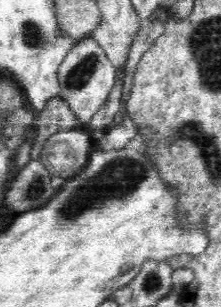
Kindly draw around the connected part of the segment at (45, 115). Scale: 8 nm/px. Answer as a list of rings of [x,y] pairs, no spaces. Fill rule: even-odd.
[[[54,96],[46,102],[46,106],[40,111],[31,111],[32,128],[36,129],[37,136],[34,139],[30,151],[30,159],[43,159],[41,150],[46,145],[47,139],[58,131],[80,129],[84,125],[69,107],[69,104],[60,96]]]

